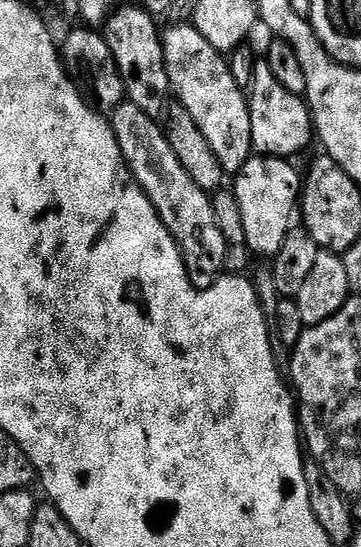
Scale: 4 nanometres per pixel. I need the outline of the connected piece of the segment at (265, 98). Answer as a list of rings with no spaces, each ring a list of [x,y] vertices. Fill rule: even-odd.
[[[262,62],[255,63],[254,82],[252,91],[249,93],[250,117],[252,118],[252,138],[254,139],[254,152],[267,156],[285,156],[287,158],[297,157],[297,152],[302,152],[306,148],[306,140],[314,140],[316,129],[314,118],[310,114],[310,105],[301,95],[298,96],[291,90],[277,75],[270,73],[270,68]]]

